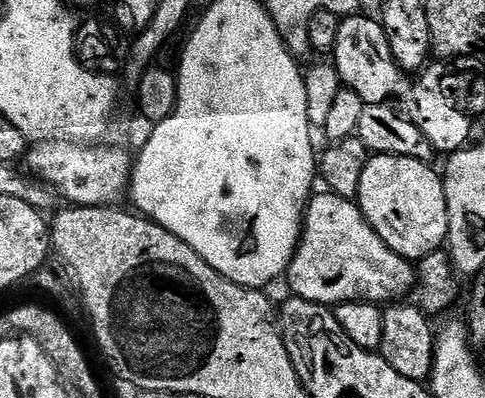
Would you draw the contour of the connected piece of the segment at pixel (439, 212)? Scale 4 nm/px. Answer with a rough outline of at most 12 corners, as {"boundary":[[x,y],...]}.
{"boundary":[[374,154],[356,199],[401,258],[448,242],[446,187],[430,162]]}

